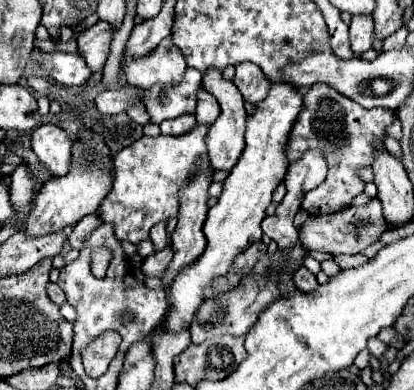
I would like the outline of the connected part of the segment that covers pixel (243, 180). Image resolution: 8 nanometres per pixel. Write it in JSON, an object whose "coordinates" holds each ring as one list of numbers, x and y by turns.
{"coordinates":[[270,82,268,96,254,106,254,114,246,116,246,148,238,164,234,166,234,170,224,180,222,196,218,198,218,204,208,210,208,216,204,222,204,234,206,234,208,246,200,256,200,260,196,260,192,266,182,270,180,278,172,282,172,288,168,292,170,308,164,318,164,326,168,330,178,332,182,328,188,328,194,312,204,300,202,290,216,276,222,276,230,270,236,254,240,254,252,242,258,242,262,238,260,222,264,220,266,208,272,202,272,192,286,176,288,132,292,130,302,110,302,104,304,104,304,98,296,86,292,86,290,82]]}

